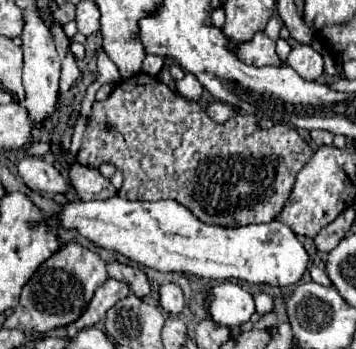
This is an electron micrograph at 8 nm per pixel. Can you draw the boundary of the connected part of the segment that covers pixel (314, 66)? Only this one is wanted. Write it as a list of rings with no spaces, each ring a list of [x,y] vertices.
[[[295,45],[287,57],[287,65],[305,81],[315,81],[323,75],[323,57],[311,45]]]

